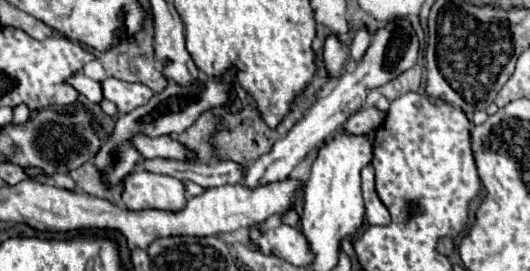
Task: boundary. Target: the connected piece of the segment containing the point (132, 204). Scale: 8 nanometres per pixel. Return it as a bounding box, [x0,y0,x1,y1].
[122,172,186,212]

